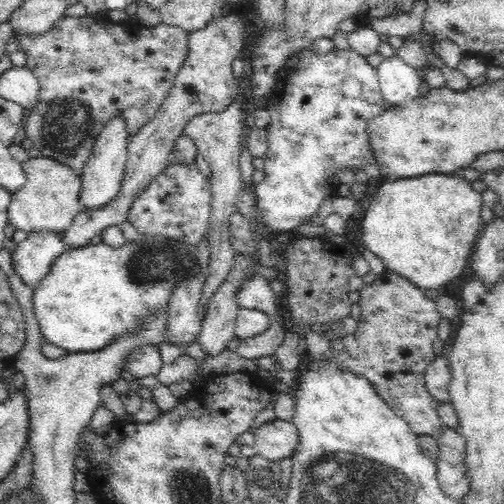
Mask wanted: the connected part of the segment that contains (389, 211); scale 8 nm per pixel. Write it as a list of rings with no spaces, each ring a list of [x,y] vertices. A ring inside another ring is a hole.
[[[426,173],[421,177],[401,178],[395,181],[384,182],[376,187],[376,192],[362,217],[362,246],[359,249],[366,249],[372,252],[372,254],[382,262],[386,271],[397,274],[399,277],[410,282],[411,285],[418,287],[418,289],[423,291],[437,290],[440,286],[446,286],[448,282],[452,282],[454,278],[458,278],[458,276],[464,272],[466,263],[473,255],[476,239],[484,224],[480,218],[481,203],[481,194],[472,189],[469,181],[455,174],[443,175],[438,173]]]

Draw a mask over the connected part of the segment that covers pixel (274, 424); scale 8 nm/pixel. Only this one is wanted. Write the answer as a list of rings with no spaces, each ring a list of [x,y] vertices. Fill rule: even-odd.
[[[275,419],[255,431],[254,449],[258,455],[277,463],[289,460],[300,446],[300,435],[293,421]]]

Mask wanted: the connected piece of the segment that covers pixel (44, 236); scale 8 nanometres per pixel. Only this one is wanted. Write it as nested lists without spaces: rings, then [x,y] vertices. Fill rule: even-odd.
[[[34,230],[27,233],[24,240],[17,242],[16,250],[12,253],[14,268],[24,282],[34,288],[34,284],[46,276],[52,261],[69,248],[63,232]]]

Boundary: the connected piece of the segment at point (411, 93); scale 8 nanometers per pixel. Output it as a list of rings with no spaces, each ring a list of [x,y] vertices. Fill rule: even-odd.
[[[397,55],[382,60],[375,71],[385,109],[420,96],[422,78]]]

